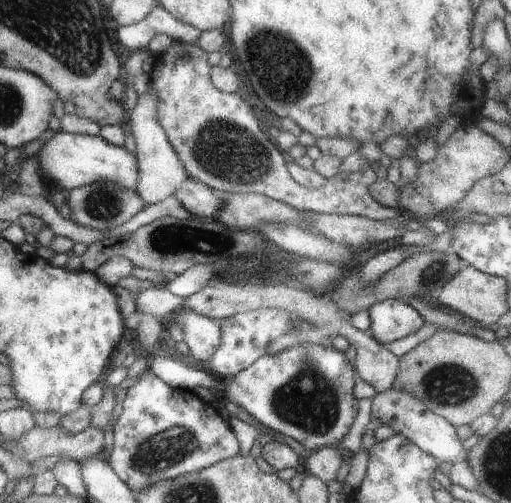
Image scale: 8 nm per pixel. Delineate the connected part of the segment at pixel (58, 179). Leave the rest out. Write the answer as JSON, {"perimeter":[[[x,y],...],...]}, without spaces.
{"perimeter":[[[60,129],[48,142],[42,144],[36,160],[40,176],[68,191],[92,182],[114,182],[126,190],[136,192],[138,160],[129,152],[125,146],[108,144],[100,136],[66,133]]]}

